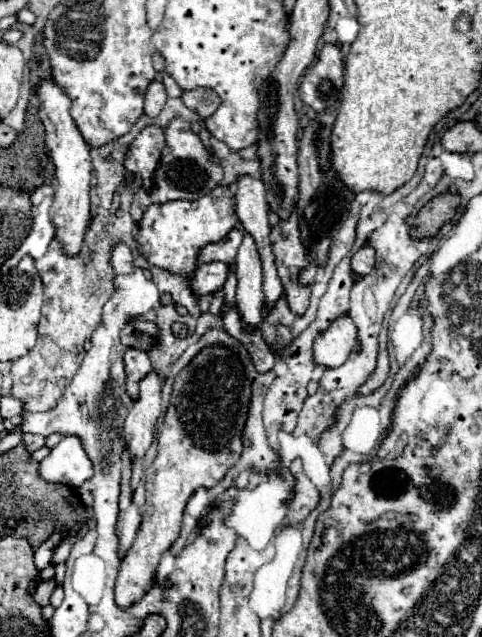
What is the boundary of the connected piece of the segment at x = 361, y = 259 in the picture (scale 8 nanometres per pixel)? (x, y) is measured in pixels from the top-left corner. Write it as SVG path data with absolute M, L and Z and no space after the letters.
M368 244L368 246L360 248L360 250L354 254L354 258L352 258L352 270L354 270L356 274L360 274L360 276L366 276L366 274L370 274L370 272L374 270L374 262L376 262L376 252L374 252L374 248Z

